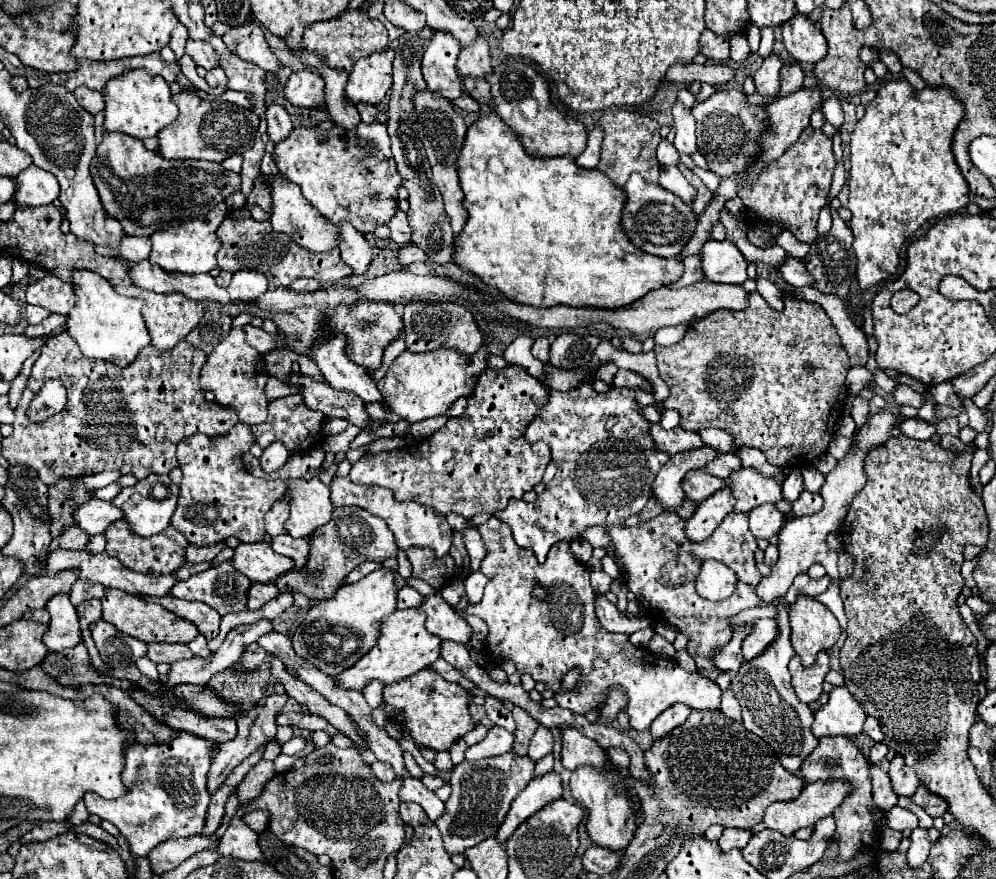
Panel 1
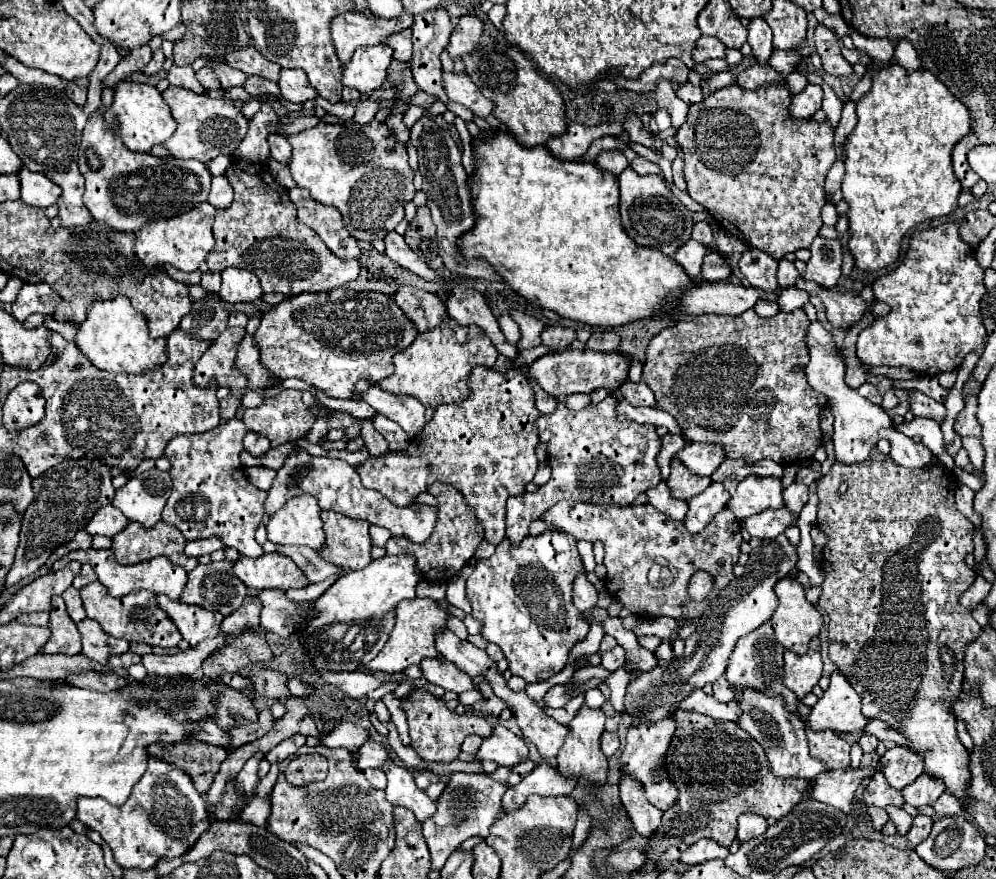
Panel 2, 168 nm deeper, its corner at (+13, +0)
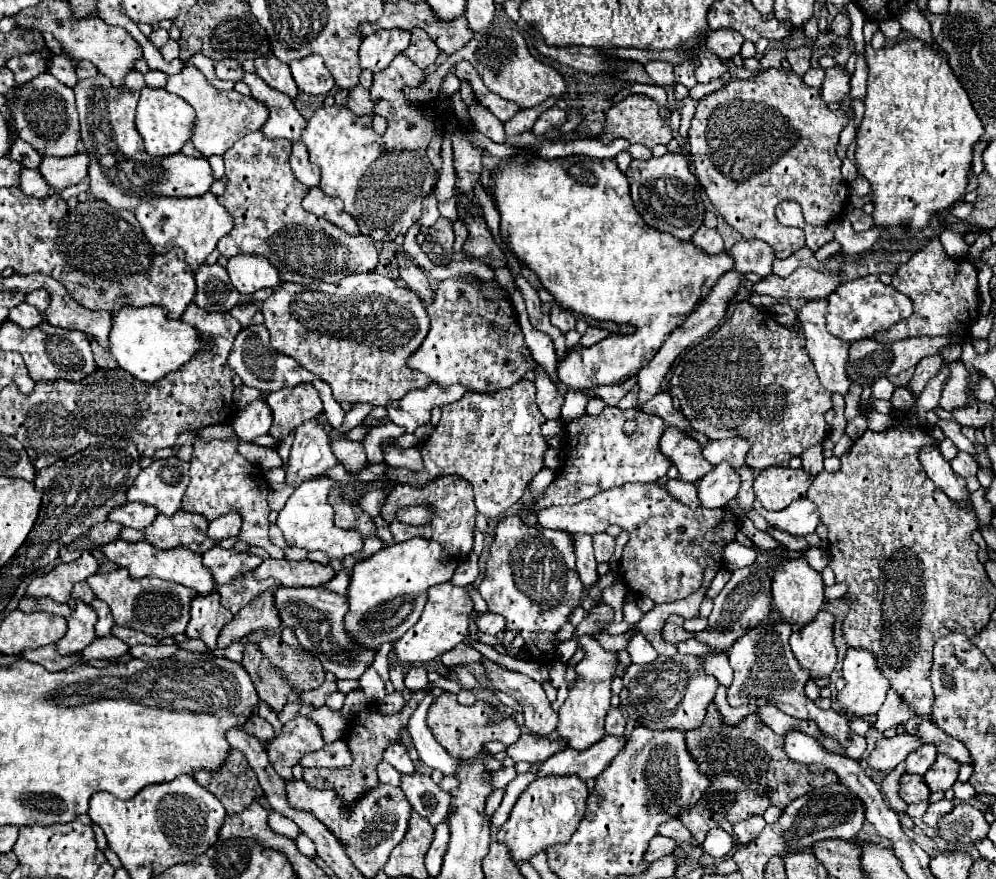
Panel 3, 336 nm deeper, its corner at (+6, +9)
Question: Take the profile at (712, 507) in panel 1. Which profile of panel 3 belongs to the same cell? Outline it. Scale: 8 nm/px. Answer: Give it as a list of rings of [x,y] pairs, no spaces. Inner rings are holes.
[[[721,462],[697,482],[697,490],[701,506],[723,508],[739,492],[739,474],[727,462]]]

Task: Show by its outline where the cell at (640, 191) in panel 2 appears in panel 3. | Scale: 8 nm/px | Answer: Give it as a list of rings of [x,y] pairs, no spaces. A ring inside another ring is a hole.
[[[667,152],[661,158],[631,160],[627,168],[627,178],[631,184],[631,198],[641,214],[641,218],[659,232],[669,232],[679,240],[691,240],[699,230],[705,216],[705,204],[701,194],[701,184],[689,168],[689,160],[683,152]]]

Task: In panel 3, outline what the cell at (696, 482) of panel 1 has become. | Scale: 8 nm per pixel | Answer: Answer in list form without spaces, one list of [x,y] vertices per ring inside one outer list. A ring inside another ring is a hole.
[[[667,426],[659,440],[659,450],[677,466],[679,480],[699,482],[713,466],[703,458],[701,444],[685,432]]]

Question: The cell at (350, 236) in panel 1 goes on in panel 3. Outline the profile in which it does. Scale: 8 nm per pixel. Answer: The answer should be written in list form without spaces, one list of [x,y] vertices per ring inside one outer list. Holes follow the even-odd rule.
[[[311,188],[309,190],[309,194],[303,200],[303,208],[307,212],[315,214],[315,216],[321,216],[321,218],[333,222],[335,226],[343,228],[345,232],[351,232],[351,234],[357,234],[359,232],[357,222],[343,210],[341,200],[325,196],[319,188]]]

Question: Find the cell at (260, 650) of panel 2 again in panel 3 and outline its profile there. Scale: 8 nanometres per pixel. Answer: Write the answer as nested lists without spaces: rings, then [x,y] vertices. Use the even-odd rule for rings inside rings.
[[[277,588],[265,590],[257,596],[257,600],[251,600],[247,606],[243,606],[233,620],[221,630],[217,648],[225,648],[227,644],[235,640],[243,640],[243,636],[255,632],[255,630],[273,630],[281,626],[279,612],[275,608],[275,594]]]

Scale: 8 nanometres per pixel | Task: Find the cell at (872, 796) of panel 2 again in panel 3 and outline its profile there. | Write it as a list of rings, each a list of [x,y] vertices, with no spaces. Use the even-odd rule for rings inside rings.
[[[905,774],[905,776],[901,776],[899,794],[901,794],[901,798],[903,798],[907,804],[913,804],[913,802],[923,802],[923,800],[927,800],[927,798],[931,796],[931,790],[929,790],[929,786],[925,784],[923,776]]]

